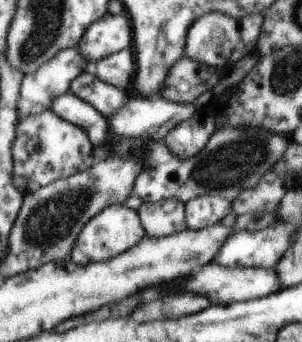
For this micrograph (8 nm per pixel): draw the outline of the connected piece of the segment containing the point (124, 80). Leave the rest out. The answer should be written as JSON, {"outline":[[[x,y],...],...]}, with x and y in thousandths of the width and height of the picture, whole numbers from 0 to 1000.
{"outline":[[[404,143],[394,155],[344,167],[341,175],[298,193],[298,205],[334,237],[361,249],[424,260],[447,213],[440,143]]]}

